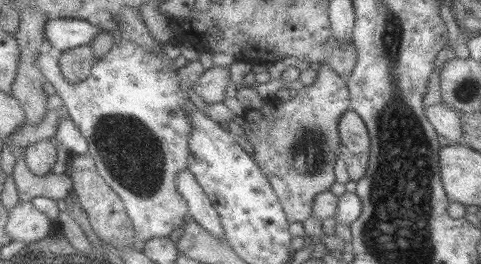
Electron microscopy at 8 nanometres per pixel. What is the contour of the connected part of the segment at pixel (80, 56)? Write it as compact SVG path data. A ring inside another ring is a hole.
M90 43L62 51L58 59L60 70L63 72L65 79L70 82L86 78L90 74L96 60Z

